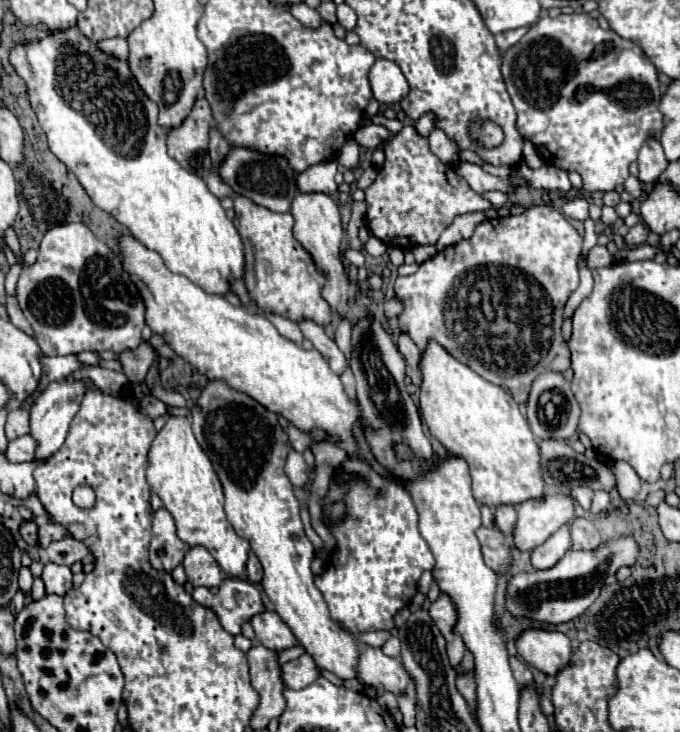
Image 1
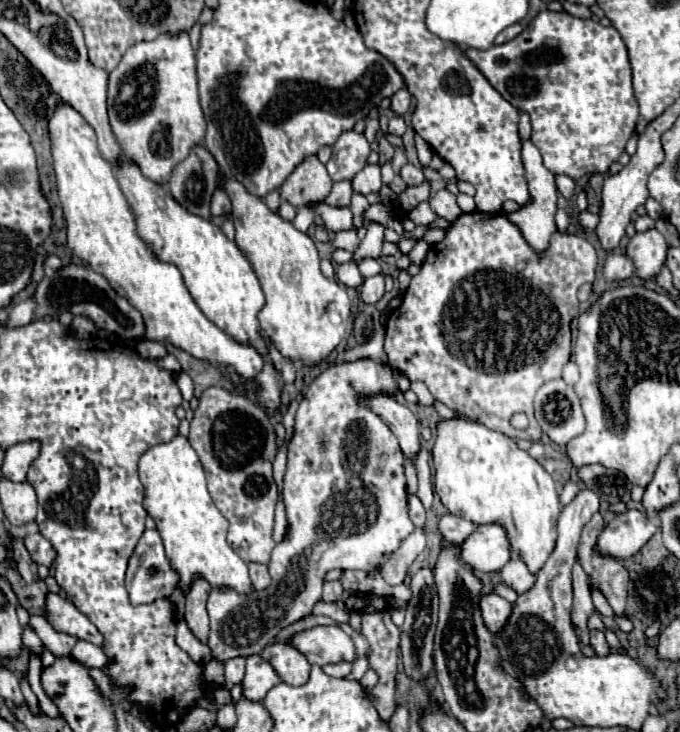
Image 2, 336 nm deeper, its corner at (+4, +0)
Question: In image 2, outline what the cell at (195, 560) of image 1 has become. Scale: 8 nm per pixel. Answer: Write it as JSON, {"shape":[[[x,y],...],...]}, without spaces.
{"shape":[[[196,576],[192,580],[190,592],[186,596],[186,614],[184,614],[184,618],[190,626],[190,630],[202,642],[206,642],[206,638],[208,638],[208,614],[206,614],[208,592],[210,592],[210,584],[202,576]]]}

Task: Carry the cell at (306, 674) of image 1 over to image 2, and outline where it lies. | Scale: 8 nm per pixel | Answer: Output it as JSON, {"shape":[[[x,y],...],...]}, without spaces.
{"shape":[[[258,654],[246,658],[246,676],[242,680],[244,698],[260,702],[276,684],[280,684],[280,676],[268,660],[264,660]]]}

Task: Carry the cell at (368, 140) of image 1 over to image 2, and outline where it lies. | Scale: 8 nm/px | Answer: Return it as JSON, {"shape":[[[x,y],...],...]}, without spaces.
{"shape":[[[344,132],[332,146],[332,158],[326,164],[328,174],[332,180],[346,180],[354,178],[368,162],[370,142],[364,134],[358,132]]]}

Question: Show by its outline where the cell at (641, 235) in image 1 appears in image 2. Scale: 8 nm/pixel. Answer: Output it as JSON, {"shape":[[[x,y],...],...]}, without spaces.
{"shape":[[[610,252],[608,260],[604,264],[604,276],[610,282],[620,282],[626,280],[634,274],[634,262],[630,256],[626,256],[624,252]]]}

